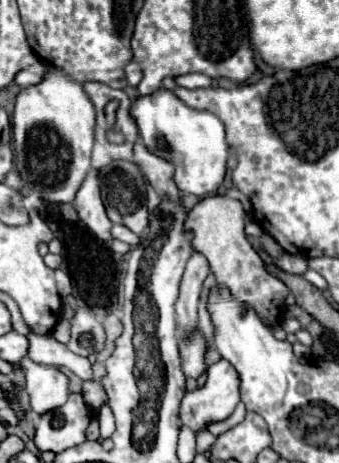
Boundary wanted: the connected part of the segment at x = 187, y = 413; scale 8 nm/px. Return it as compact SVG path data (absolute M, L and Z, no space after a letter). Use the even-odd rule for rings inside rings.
M225 358L211 364L207 370L207 384L203 388L187 392L183 396L181 408L179 408L181 422L185 426L189 426L193 432L199 432L205 428L207 422L219 422L219 420L229 418L233 414L237 402L239 402L239 384L241 384L241 380L237 380L235 368Z

